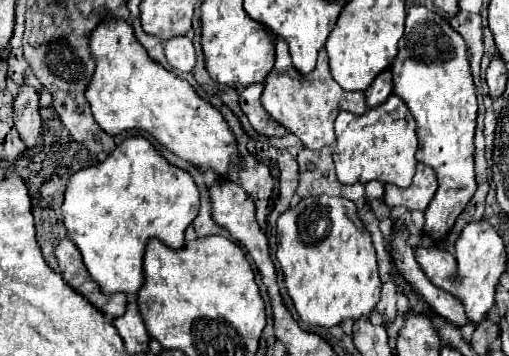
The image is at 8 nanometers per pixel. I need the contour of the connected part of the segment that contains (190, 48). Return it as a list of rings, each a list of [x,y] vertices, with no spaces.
[[[188,36],[170,38],[170,42],[164,42],[164,52],[166,52],[166,58],[168,58],[170,66],[176,72],[188,74],[196,66],[194,44],[192,44],[192,40]]]

